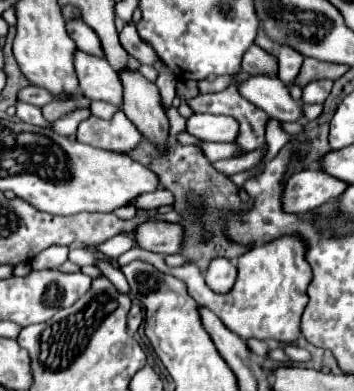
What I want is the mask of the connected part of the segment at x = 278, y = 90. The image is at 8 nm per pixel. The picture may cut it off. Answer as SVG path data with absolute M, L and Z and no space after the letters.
M253 76L241 82L237 88L245 100L265 110L279 122L295 122L301 118L301 102L295 102L289 96L289 88L279 78Z

